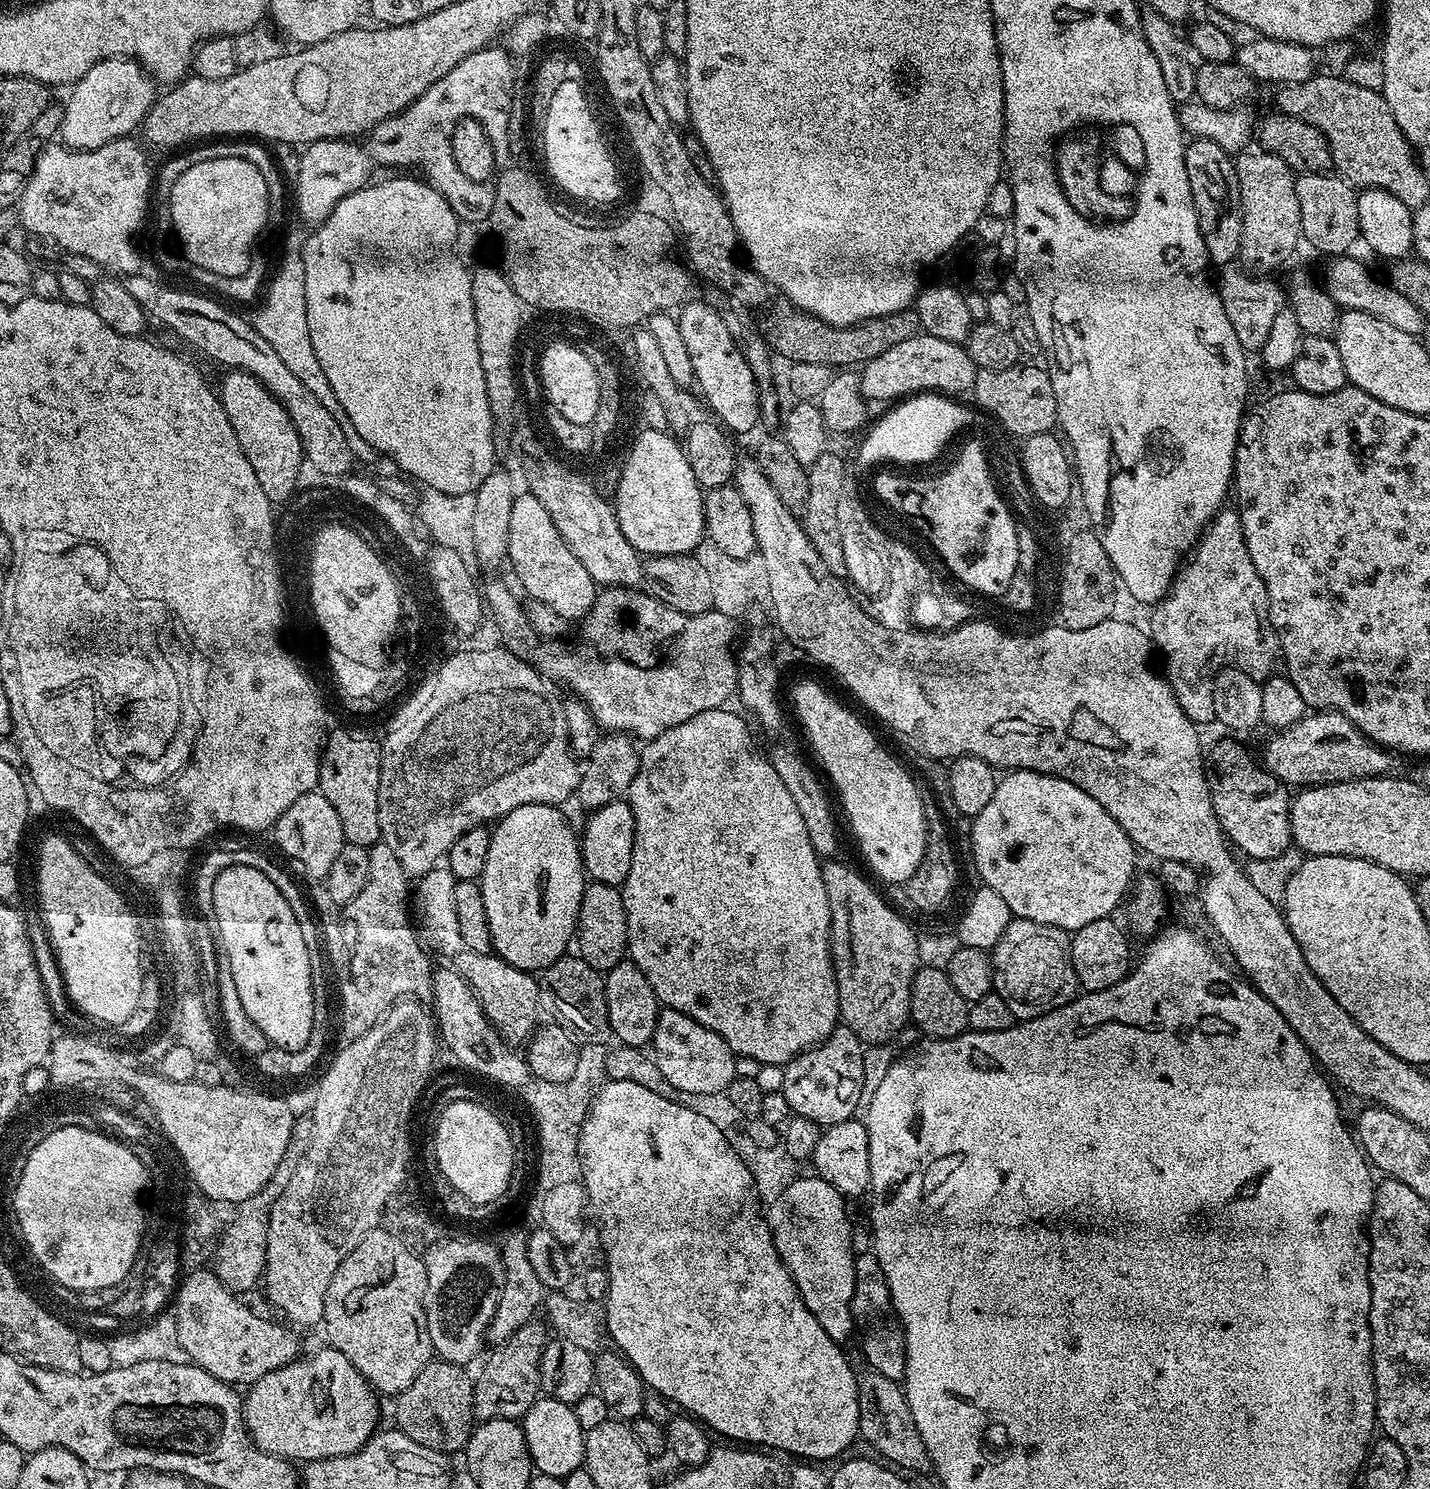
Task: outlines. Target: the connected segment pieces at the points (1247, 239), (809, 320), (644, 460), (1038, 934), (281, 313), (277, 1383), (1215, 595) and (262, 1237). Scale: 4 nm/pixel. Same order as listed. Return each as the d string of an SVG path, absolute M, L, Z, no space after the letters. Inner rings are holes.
M1263 150L1255 151L1245 151L1240 154L1245 156L1237 155L1234 160L1242 222L1238 260L1249 273L1272 274L1272 271L1282 267L1291 258L1292 251L1302 244L1302 214L1298 210L1296 176L1292 169L1274 154Z
M780 298L777 301L776 305L773 303L763 313L764 321L761 324L759 322L758 331L777 357L785 356L792 364L817 363L833 370L848 370L853 366L867 364L869 360L878 358L878 354L883 354L886 350L921 335L922 332L915 307L876 316L873 320L863 320L861 324L852 324L849 328L839 328L822 322L809 312L803 312L786 299Z
M664 432L660 435L647 433L647 437L641 437L640 442L636 443L636 452L626 452L622 460L628 470L624 472L624 484L620 484L620 508L616 511L618 526L622 526L626 542L630 542L630 546L634 546L645 557L695 553L706 540L704 492L694 478L694 470L690 470L690 462L681 441Z
M1013 918L1006 926L1006 934L990 949L992 957L992 986L1010 1006L1017 1021L1046 1014L1058 1006L1066 1006L1076 999L1080 983L1074 974L1072 937L1049 924Z
M291 229L287 238L283 239L278 260L280 269L271 273L272 281L271 276L267 281L266 291L263 293L264 305L257 310L254 323L258 334L262 334L262 338L266 338L270 346L274 346L278 358L286 362L287 368L322 401L322 406L326 406L326 410L330 410L330 414L342 426L353 457L357 461L373 459L370 442L366 442L366 438L362 438L362 434L354 430L354 422L348 420L344 407L338 402L338 398L334 398L334 390L330 390L330 382L322 371L322 365L318 363L318 354L314 354L314 342L310 342L310 322L306 318L306 266L301 261L300 253L301 245L308 241L310 234L307 229L301 229Z
M323 1346L317 1352L301 1355L278 1370L262 1374L247 1389L242 1400L244 1427L252 1443L263 1452L281 1456L283 1460L307 1462L329 1460L342 1454L354 1454L370 1437L376 1435L380 1420L380 1404L377 1393L364 1376L337 1348Z
M1231 507L1221 508L1210 521L1164 599L1151 609L1150 640L1164 659L1163 675L1178 698L1178 706L1197 726L1211 725L1216 719L1212 683L1221 668L1237 668L1263 682L1278 664L1278 641L1268 618L1266 586L1254 570L1250 550L1246 550L1240 513Z
M297 1119L292 1125L292 1140L286 1146L286 1154L282 1154L282 1162L278 1162L278 1170L274 1170L274 1174L270 1174L270 1182L266 1182L266 1186L262 1186L262 1190L258 1190L258 1194L250 1194L250 1198L246 1198L236 1206L236 1213L240 1220L237 1220L231 1229L223 1227L220 1232L220 1245L216 1248L214 1271L216 1277L237 1294L245 1294L244 1292L250 1291L255 1284L257 1287L261 1283L266 1266L266 1246L268 1245L272 1207L274 1202L278 1202L282 1190L286 1190L290 1178L294 1178L294 1170L300 1159L304 1157L311 1136L312 1129L309 1121Z

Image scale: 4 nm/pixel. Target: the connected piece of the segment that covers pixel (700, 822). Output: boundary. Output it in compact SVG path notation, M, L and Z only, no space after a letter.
M725 706L702 710L702 714L694 714L694 718L678 722L678 726L670 726L670 730L658 734L640 748L638 774L634 774L626 795L634 822L633 858L630 872L620 888L626 906L626 956L638 970L642 970L642 974L646 974L650 990L654 990L663 1007L678 1010L694 1018L694 1022L702 1022L702 1026L722 1037L737 1056L758 1058L762 1066L783 1066L799 1052L822 1043L840 1020L838 986L832 965L830 898L826 898L826 882L822 882L821 857L817 856L814 846L810 846L810 834L806 834L806 822L802 822L802 813L794 797L790 790L786 790L782 778L778 778L778 770L774 770L771 759L756 749L747 722L730 709Z

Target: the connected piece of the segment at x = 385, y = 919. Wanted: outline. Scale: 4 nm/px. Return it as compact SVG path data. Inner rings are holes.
M383 842L373 844L368 857L370 874L366 886L344 909L347 916L342 916L348 954L352 954L350 986L344 994L350 996L352 1020L344 1022L350 1024L346 1024L348 1033L359 1036L365 1036L397 1000L431 997L434 973L433 957L416 937L410 915L410 878L402 870L400 860L394 858L394 850Z

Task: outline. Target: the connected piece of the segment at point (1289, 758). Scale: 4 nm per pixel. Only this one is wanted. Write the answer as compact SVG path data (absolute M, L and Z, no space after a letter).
M1316 710L1290 726L1281 728L1264 748L1264 768L1289 786L1341 784L1347 780L1366 780L1369 776L1387 776L1397 757L1364 736L1350 718L1341 712Z

